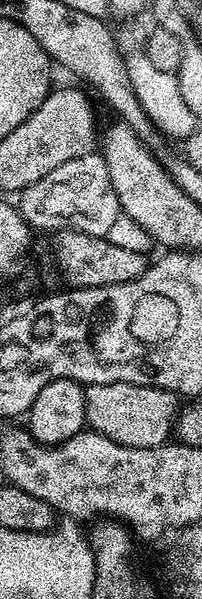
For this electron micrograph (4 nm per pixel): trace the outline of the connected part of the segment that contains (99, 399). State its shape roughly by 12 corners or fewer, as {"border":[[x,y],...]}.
{"border":[[94,384],[87,429],[130,448],[173,437],[178,396]]}

